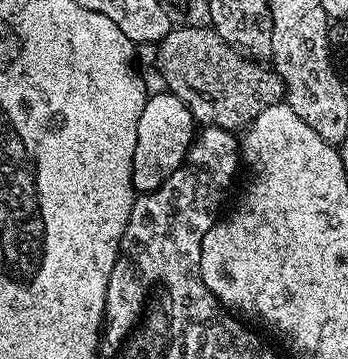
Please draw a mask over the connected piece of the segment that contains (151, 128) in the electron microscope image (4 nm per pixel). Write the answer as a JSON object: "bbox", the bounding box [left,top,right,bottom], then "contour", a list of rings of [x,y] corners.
{"bbox":[132,90,194,192],"contour":[[[166,90],[161,95],[149,95],[142,109],[142,117],[138,117],[138,145],[134,145],[134,161],[132,162],[132,185],[137,192],[156,191],[184,163],[188,148],[194,138],[194,120],[187,105],[180,98]]]}

